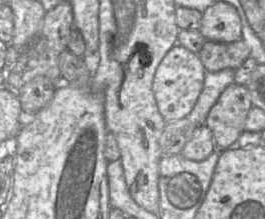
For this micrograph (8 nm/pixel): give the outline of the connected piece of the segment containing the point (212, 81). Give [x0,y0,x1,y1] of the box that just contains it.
[187,68,235,126]

